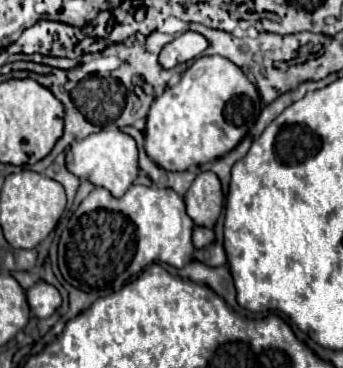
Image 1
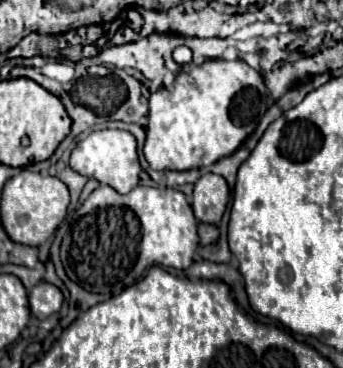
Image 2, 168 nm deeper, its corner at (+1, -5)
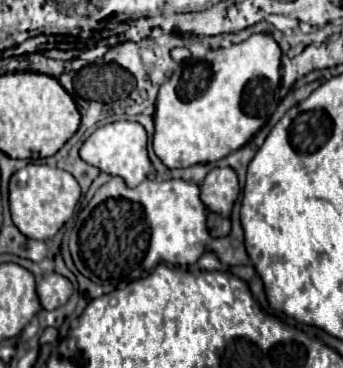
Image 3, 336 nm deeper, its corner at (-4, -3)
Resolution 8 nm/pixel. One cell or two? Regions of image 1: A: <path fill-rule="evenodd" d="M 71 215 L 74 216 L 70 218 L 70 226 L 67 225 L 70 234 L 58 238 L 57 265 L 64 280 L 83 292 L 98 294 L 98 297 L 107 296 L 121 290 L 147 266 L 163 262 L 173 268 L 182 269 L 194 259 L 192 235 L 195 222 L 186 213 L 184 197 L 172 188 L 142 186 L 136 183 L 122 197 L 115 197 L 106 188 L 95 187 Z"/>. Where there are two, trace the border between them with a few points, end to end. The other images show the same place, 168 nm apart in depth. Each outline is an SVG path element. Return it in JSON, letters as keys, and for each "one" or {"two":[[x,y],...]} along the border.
{"A":"one"}

